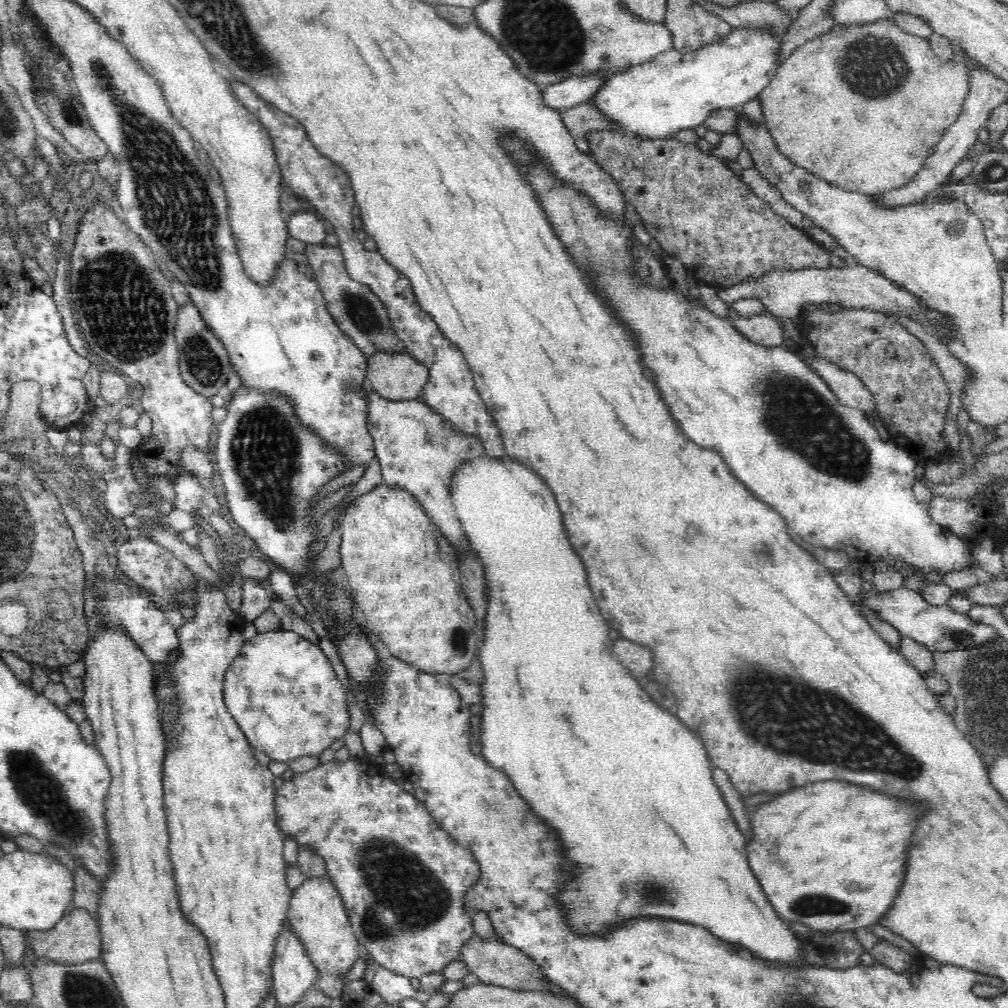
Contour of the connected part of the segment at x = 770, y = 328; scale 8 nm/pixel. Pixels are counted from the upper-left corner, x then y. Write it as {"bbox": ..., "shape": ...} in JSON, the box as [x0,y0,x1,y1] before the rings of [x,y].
{"bbox":[732,312,785,349],"shape":[[[770,312],[767,315],[739,317],[732,325],[750,343],[768,349],[785,346],[783,330],[772,315],[770,315]]]}

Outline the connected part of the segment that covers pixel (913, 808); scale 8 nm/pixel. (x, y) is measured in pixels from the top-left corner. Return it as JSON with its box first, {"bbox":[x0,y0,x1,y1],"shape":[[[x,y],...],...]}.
{"bbox":[748,780,924,931],"shape":[[[830,780],[830,782],[817,782],[798,787],[792,791],[784,792],[772,804],[764,803],[760,810],[752,816],[752,824],[754,824],[754,842],[748,846],[750,852],[750,866],[760,882],[760,886],[764,888],[764,894],[768,896],[768,901],[774,906],[774,910],[778,912],[780,918],[788,920],[788,923],[802,923],[817,931],[855,931],[859,928],[870,928],[871,925],[880,923],[882,918],[888,914],[888,910],[894,906],[894,901],[900,896],[900,888],[904,884],[904,876],[906,876],[906,862],[908,862],[908,848],[912,844],[912,832],[916,830],[916,824],[920,822],[924,814],[924,808],[920,808],[918,804],[910,804],[906,800],[896,800],[892,796],[886,794],[878,794],[874,790],[868,788],[860,788],[856,784],[848,784],[842,780]]]}

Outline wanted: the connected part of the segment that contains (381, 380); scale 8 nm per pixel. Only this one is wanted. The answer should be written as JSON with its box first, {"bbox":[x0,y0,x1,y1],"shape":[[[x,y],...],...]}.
{"bbox":[367,352,430,400],"shape":[[[379,352],[367,360],[367,385],[384,398],[416,400],[430,380],[427,366],[406,353]]]}

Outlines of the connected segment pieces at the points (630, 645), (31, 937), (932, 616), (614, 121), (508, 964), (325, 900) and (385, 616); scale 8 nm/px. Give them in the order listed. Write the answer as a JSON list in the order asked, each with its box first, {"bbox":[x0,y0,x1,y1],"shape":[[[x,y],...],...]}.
[{"bbox":[613,638,654,678],"shape":[[[621,638],[613,642],[613,651],[635,678],[646,676],[654,666],[652,650],[643,644]]]},{"bbox":[26,909,102,966],"shape":[[[74,909],[70,914],[66,914],[60,922],[56,924],[54,930],[48,932],[29,932],[26,934],[26,944],[31,947],[31,951],[37,960],[43,962],[54,962],[66,966],[75,966],[100,960],[102,957],[101,932],[97,922],[84,910]]]},{"bbox":[863,587,1000,652],"shape":[[[904,587],[881,595],[876,595],[872,590],[866,593],[863,604],[875,608],[879,612],[879,617],[896,628],[900,634],[913,638],[931,651],[950,652],[956,649],[976,648],[1000,638],[996,627],[977,623],[969,615],[955,612],[950,605],[928,604],[922,593]]]},{"bbox":[540,29,781,141],"shape":[[[734,29],[725,39],[700,49],[699,51],[682,51],[670,49],[660,53],[654,60],[638,65],[632,70],[603,80],[598,76],[574,76],[558,84],[541,87],[540,101],[552,110],[562,112],[564,109],[590,102],[604,115],[612,125],[610,131],[636,137],[640,141],[666,140],[681,130],[695,129],[704,126],[706,119],[720,109],[740,109],[746,102],[758,98],[760,92],[776,75],[778,48],[781,40],[776,35],[762,29]]]},{"bbox":[460,938,550,991],"shape":[[[472,938],[464,945],[461,954],[460,959],[473,974],[478,976],[480,983],[506,987],[515,991],[550,991],[548,988],[549,979],[542,971],[542,967],[536,964],[534,958],[523,950],[504,944],[500,940]]]},{"bbox":[288,873,360,998],"shape":[[[328,873],[324,876],[311,875],[293,890],[288,920],[294,934],[306,947],[308,957],[318,969],[315,986],[326,996],[341,998],[345,986],[342,974],[352,968],[352,964],[360,958],[360,946],[353,932],[348,911],[344,907],[344,901]]]},{"bbox":[340,485,479,679],"shape":[[[378,485],[349,505],[341,520],[340,529],[341,565],[357,602],[359,622],[365,620],[367,627],[372,628],[373,634],[379,638],[386,651],[420,671],[447,679],[468,668],[478,652],[479,636],[474,610],[464,596],[458,564],[450,554],[442,554],[438,542],[434,540],[432,524],[422,506],[414,500],[414,495],[404,489]]]}]

